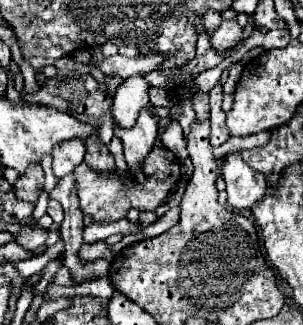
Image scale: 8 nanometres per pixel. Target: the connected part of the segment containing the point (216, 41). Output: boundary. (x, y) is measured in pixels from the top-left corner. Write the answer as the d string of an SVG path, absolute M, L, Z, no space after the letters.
M222 20L220 28L210 38L210 44L214 50L222 52L222 50L236 46L240 42L240 38L242 38L242 26L236 20Z

